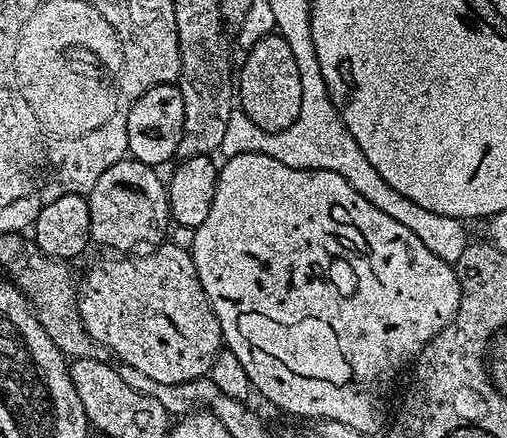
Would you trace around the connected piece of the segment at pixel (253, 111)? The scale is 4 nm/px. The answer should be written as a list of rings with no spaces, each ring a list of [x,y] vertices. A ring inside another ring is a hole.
[[[279,34],[268,35],[255,45],[248,48],[246,59],[237,73],[237,103],[241,112],[247,115],[248,119],[259,129],[279,135],[295,123],[299,115],[299,108],[302,104],[302,82],[299,81],[299,69],[295,62],[295,55],[287,41]]]

